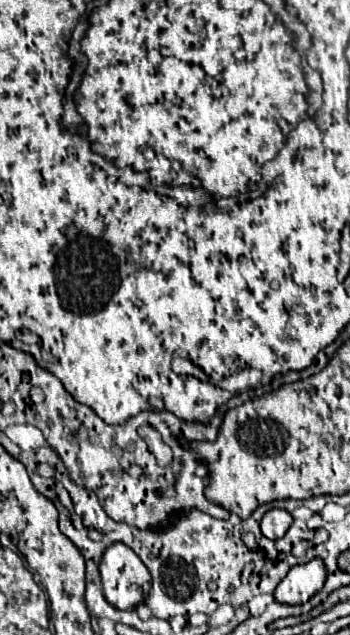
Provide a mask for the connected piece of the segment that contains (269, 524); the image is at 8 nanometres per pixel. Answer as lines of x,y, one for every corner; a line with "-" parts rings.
274,508
274,510
270,510
270,512
264,514
264,518
260,522
260,530
262,530
262,534
266,538
278,540
278,538
282,538
286,534
286,530
290,528
290,524
292,524
290,512

